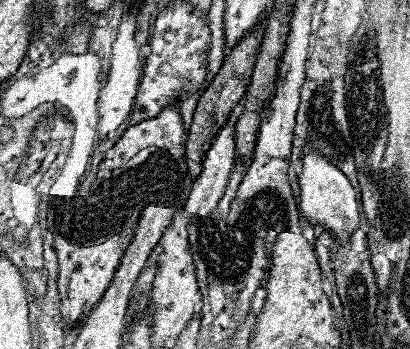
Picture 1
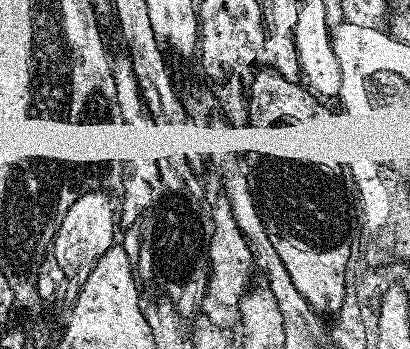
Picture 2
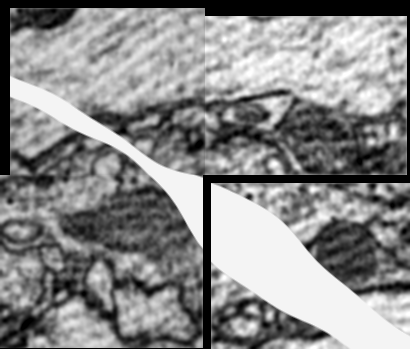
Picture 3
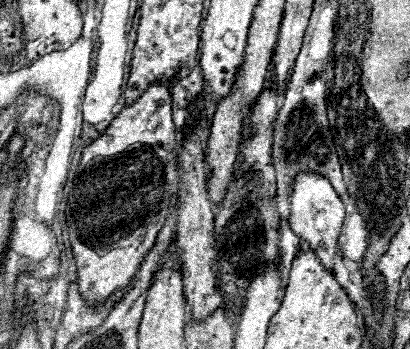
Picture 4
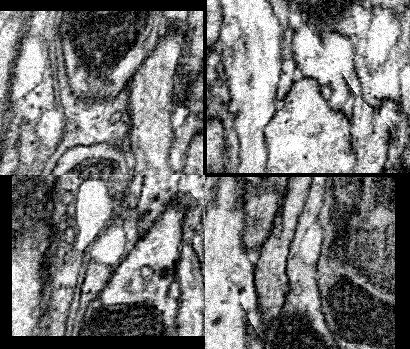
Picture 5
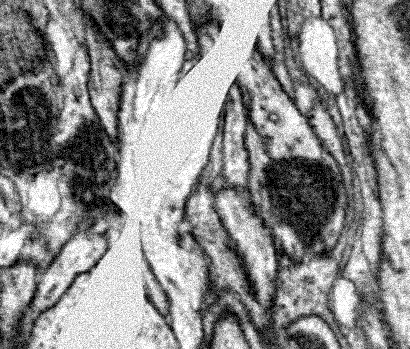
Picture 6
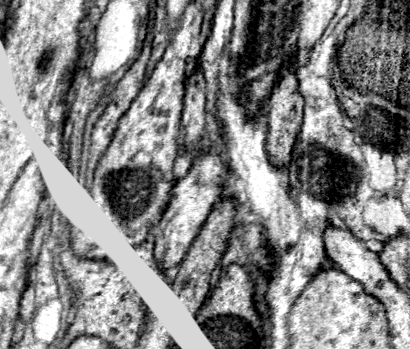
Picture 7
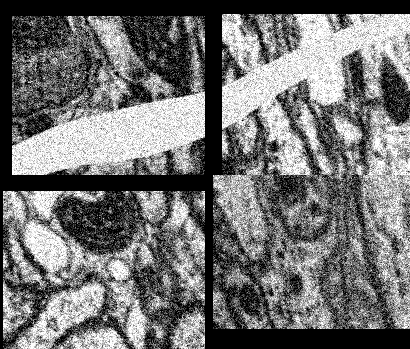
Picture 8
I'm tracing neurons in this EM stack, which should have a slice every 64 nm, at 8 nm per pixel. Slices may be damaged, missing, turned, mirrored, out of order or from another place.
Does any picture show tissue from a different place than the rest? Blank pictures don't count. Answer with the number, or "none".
3

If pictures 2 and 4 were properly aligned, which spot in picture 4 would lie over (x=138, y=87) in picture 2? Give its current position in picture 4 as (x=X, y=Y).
(x=260, y=89)

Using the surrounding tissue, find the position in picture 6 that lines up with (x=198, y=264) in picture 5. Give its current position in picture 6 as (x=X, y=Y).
(x=226, y=113)

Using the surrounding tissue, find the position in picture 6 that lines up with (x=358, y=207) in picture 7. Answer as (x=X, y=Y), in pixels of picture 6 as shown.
(x=67, y=224)

